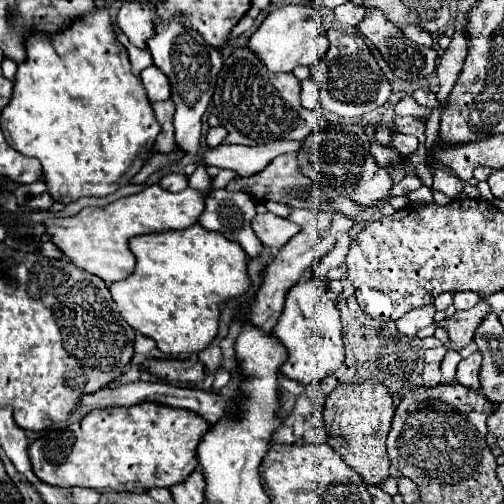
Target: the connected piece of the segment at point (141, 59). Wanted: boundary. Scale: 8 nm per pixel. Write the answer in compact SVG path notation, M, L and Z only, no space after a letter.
M112 20L112 24L114 24L114 32L116 32L118 42L128 50L128 58L130 58L130 64L132 64L132 74L134 74L136 78L140 78L140 72L142 72L144 68L152 66L152 54L150 54L148 50L140 50L140 48L136 48L134 44L130 44L130 40L118 30L118 26L116 26L114 20Z

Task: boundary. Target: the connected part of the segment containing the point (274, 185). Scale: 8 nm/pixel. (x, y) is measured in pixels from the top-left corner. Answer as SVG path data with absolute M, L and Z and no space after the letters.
M296 152L290 154L282 154L278 158L274 158L274 162L270 162L262 172L248 176L248 178L232 178L226 186L232 192L248 192L254 196L256 202L280 202L286 204L290 208L310 208L310 210L320 210L320 212L340 212L348 218L356 218L358 214L362 214L366 208L358 206L356 202L350 202L350 198L338 194L332 188L322 188L312 184L310 178L306 178L300 168L298 168L298 160L296 160Z

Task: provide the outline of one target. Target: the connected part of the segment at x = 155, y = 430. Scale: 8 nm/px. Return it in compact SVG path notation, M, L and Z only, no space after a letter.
M144 402L130 408L92 410L80 422L64 430L50 430L30 444L28 454L34 474L60 488L92 488L132 492L150 488L172 488L188 478L198 466L196 448L210 424L198 414Z

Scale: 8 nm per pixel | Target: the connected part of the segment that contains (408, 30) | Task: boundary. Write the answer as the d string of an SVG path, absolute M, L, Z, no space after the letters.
M402 26L400 30L402 30L402 32L406 34L406 38L410 38L412 42L422 44L422 46L432 46L432 36L430 36L430 32L422 30L420 26L418 26L418 28L416 28L416 26Z

